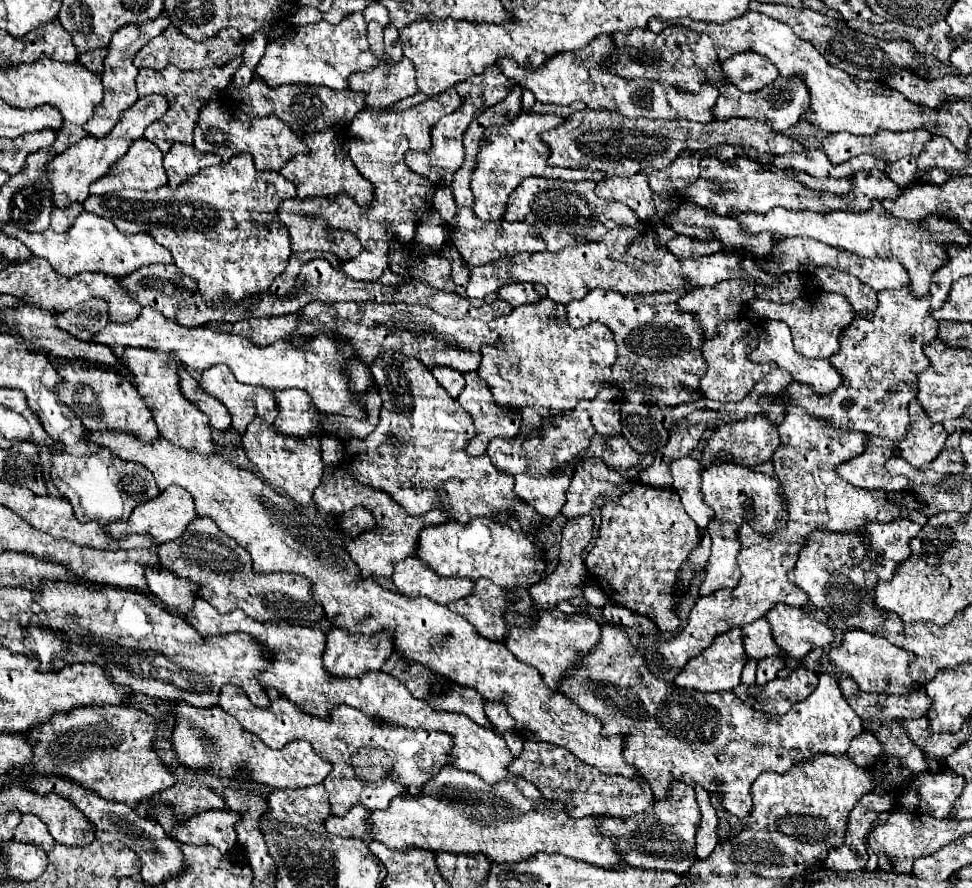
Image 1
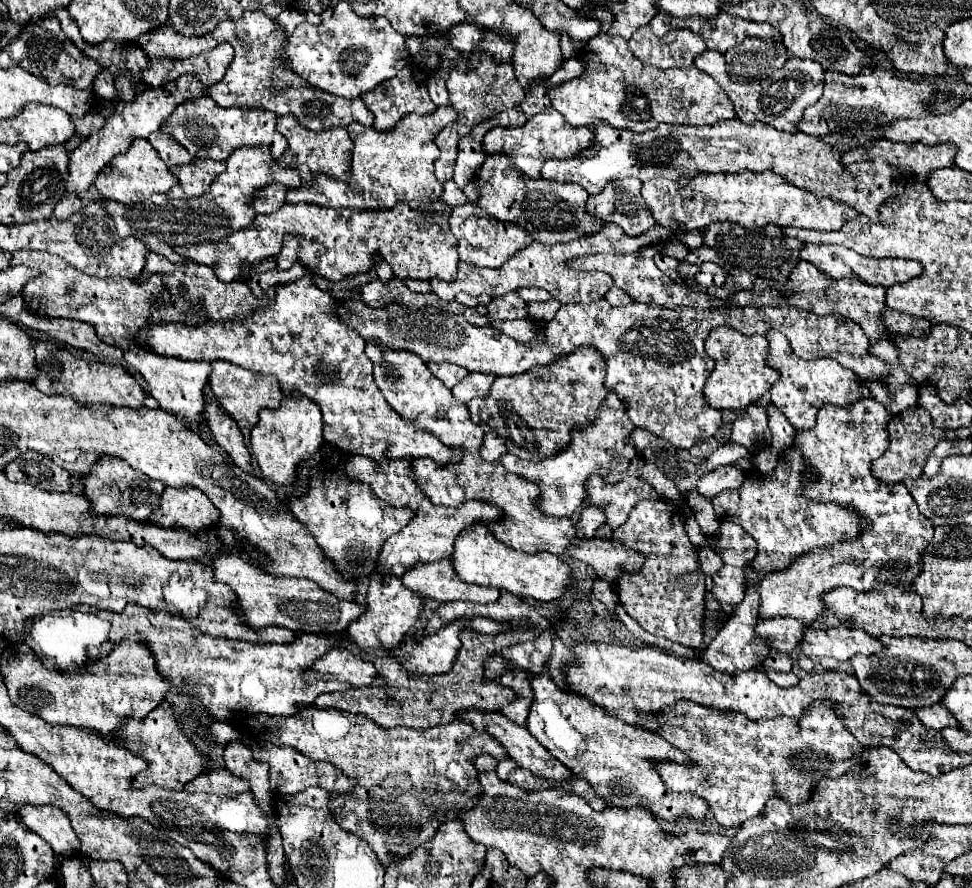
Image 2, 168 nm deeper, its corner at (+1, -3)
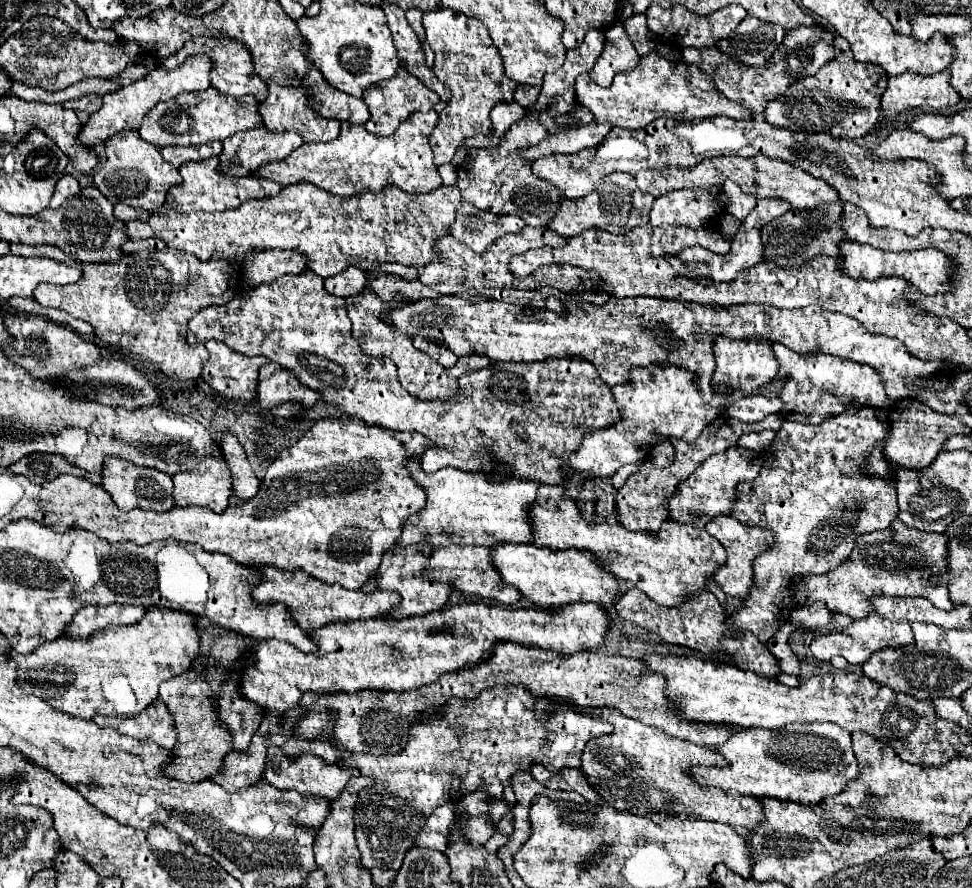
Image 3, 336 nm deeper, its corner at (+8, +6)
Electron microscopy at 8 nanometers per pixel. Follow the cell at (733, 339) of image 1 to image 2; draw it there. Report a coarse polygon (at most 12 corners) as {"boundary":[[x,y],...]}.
{"boundary":[[715,327],[715,409],[745,409],[777,381],[767,339]]}

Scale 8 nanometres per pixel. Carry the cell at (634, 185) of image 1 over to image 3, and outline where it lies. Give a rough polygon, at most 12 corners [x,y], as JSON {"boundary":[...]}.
{"boundary":[[614,172],[586,198],[564,198],[548,228],[566,238],[598,226],[648,224],[654,196]]}

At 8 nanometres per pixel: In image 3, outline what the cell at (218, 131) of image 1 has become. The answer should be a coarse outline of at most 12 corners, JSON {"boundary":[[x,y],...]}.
{"boundary":[[214,88],[158,102],[140,138],[154,146],[226,140],[262,126],[252,94]]}

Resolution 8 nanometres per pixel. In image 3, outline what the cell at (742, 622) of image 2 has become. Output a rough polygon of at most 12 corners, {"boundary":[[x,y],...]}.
{"boundary":[[890,418],[784,420],[734,518],[774,550],[730,618],[768,642],[798,578],[838,568],[898,514],[862,464]]}

